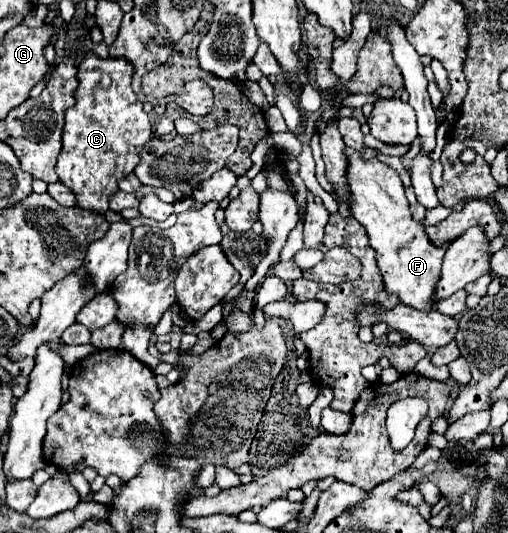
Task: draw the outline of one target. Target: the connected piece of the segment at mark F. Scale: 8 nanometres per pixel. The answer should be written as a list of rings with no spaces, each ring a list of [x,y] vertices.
[[[346,149],[348,155],[348,185],[352,191],[350,213],[352,217],[364,225],[370,245],[376,249],[378,267],[384,277],[384,289],[390,295],[396,295],[400,303],[410,305],[418,311],[434,309],[434,293],[440,281],[440,265],[442,257],[448,249],[446,245],[436,245],[426,237],[426,231],[420,223],[410,217],[410,205],[404,195],[404,185],[398,173],[378,161],[364,161],[358,151]]]

